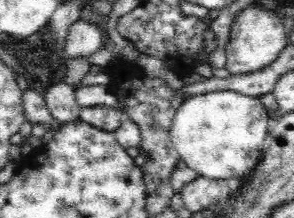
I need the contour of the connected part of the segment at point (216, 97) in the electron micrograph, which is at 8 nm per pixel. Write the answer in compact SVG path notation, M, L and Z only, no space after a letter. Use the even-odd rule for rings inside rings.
M218 90L189 97L176 111L169 132L171 145L179 153L181 161L194 170L197 177L225 181L226 178L250 176L261 162L272 118L259 99L232 90Z

